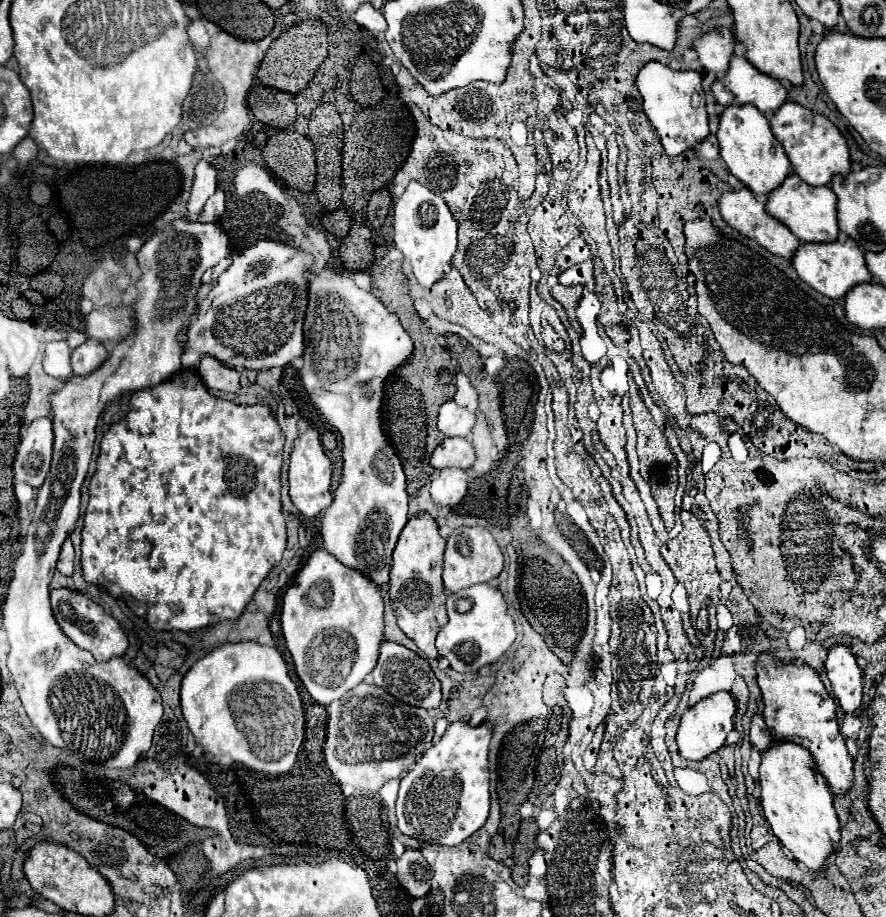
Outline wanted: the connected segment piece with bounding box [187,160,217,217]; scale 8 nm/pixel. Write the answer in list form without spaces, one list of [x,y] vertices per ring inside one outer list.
[[[201,160],[195,168],[195,182],[191,186],[191,198],[187,202],[187,209],[196,217],[205,205],[205,200],[217,190],[217,172],[211,164]]]

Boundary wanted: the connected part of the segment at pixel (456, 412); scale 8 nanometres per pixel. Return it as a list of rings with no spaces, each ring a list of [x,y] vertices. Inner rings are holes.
[[[449,400],[439,408],[437,426],[447,436],[467,436],[475,426],[475,414]]]

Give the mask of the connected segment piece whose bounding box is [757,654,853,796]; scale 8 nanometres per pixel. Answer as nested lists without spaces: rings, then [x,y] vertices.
[[[761,654],[757,662],[757,682],[765,702],[763,718],[771,734],[775,732],[775,742],[795,742],[805,746],[823,774],[831,794],[841,796],[849,792],[853,786],[853,760],[837,726],[835,700],[825,690],[819,674],[805,664],[783,664],[779,660],[775,662],[769,654]]]

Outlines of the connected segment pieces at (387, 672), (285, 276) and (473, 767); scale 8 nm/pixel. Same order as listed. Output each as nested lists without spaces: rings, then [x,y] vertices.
[[[383,642],[379,662],[371,674],[373,674],[373,682],[377,686],[381,686],[383,690],[387,690],[391,696],[395,696],[397,700],[401,700],[405,704],[419,706],[425,710],[437,708],[441,704],[441,684],[439,684],[437,676],[433,674],[429,662],[425,658],[417,656],[415,652],[407,650],[405,646],[399,646],[395,642]]]
[[[259,240],[255,246],[233,254],[231,266],[217,278],[217,286],[195,310],[195,318],[187,326],[187,346],[183,348],[181,366],[199,368],[203,354],[217,358],[229,368],[243,370],[269,370],[285,366],[303,354],[303,316],[307,308],[307,272],[313,270],[313,256],[299,252],[293,246]]]
[[[453,722],[445,736],[433,744],[419,760],[415,772],[409,772],[401,780],[399,798],[396,801],[396,817],[399,820],[399,830],[405,836],[417,838],[429,844],[443,844],[443,846],[457,846],[473,832],[477,832],[487,816],[489,816],[489,764],[487,764],[487,750],[491,742],[493,726],[483,722],[479,726],[471,726],[469,722]]]

